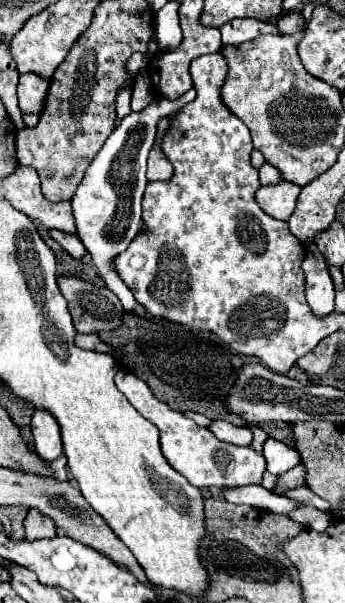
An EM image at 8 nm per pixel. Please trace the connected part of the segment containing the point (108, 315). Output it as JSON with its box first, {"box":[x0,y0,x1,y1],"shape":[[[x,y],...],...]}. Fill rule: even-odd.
{"box":[58,276,124,334],"shape":[[[60,276],[58,288],[68,302],[68,310],[78,332],[98,334],[114,330],[122,320],[124,308],[118,296],[108,288],[98,288],[96,284],[74,276]]]}

